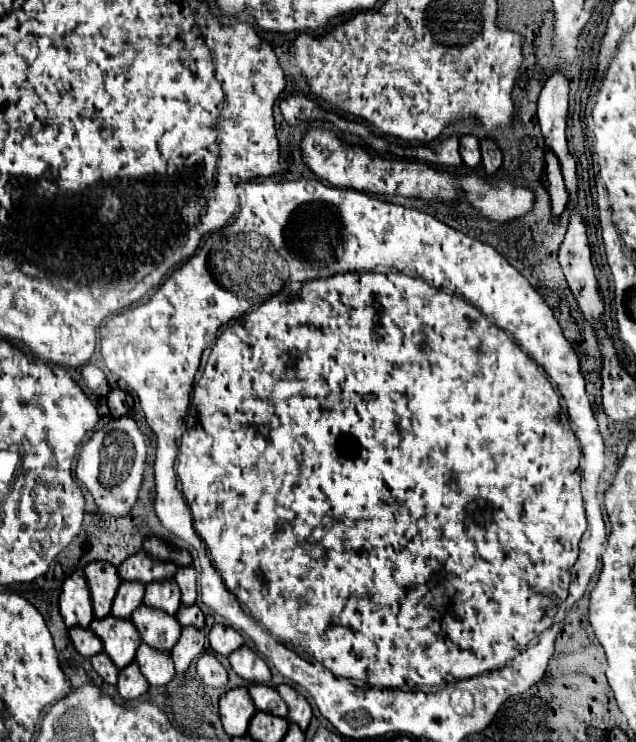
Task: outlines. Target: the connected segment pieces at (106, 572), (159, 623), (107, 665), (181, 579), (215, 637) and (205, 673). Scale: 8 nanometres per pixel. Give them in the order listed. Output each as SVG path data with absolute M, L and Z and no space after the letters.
M94 560L84 568L84 574L88 578L88 586L92 592L92 604L94 604L94 616L104 618L110 614L112 600L118 590L118 570L110 562Z
M140 604L132 612L130 620L136 624L142 642L152 648L168 652L180 638L182 626L178 626L176 616L166 616L166 612L158 612L158 608Z
M100 652L100 654L94 654L92 658L92 666L94 670L104 678L104 682L108 684L116 684L116 678L118 678L118 668L116 664L110 660L110 656L106 652Z
M180 566L174 580L182 590L182 604L194 604L196 602L196 568Z
M214 624L208 640L210 640L212 650L222 656L230 656L236 648L240 648L244 644L242 636L238 632L234 632L234 628L224 626L224 624Z
M204 652L198 662L196 662L196 670L198 670L198 678L212 688L224 688L228 684L228 674L226 668L220 664L220 660L214 654Z

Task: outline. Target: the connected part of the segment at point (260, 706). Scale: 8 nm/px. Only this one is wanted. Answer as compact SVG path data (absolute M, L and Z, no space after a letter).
M250 684L248 690L250 690L250 696L256 704L256 710L270 712L270 714L280 716L280 718L288 716L288 706L284 704L284 700L276 692L276 688L266 686L266 684Z

